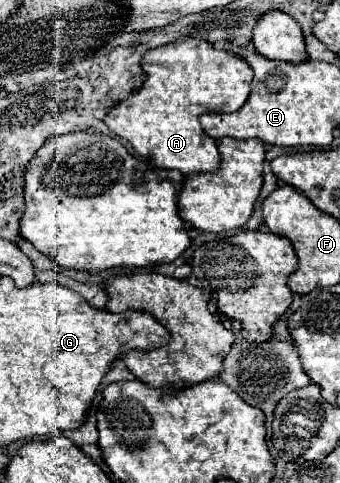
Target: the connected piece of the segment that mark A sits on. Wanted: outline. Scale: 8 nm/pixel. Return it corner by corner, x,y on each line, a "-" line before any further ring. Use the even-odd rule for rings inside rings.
179,38
163,48
149,50
141,66
147,74
143,88
107,114
107,128
125,138
139,156
151,161
152,167
179,170
185,176
215,172
221,156
217,142
201,128
199,116
207,112
235,112
245,104
253,78
249,64
231,52
215,50
205,40

